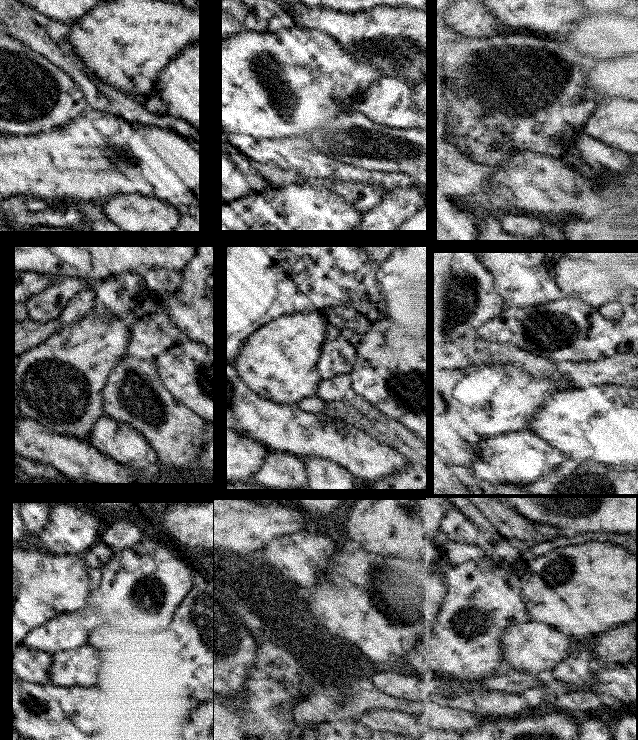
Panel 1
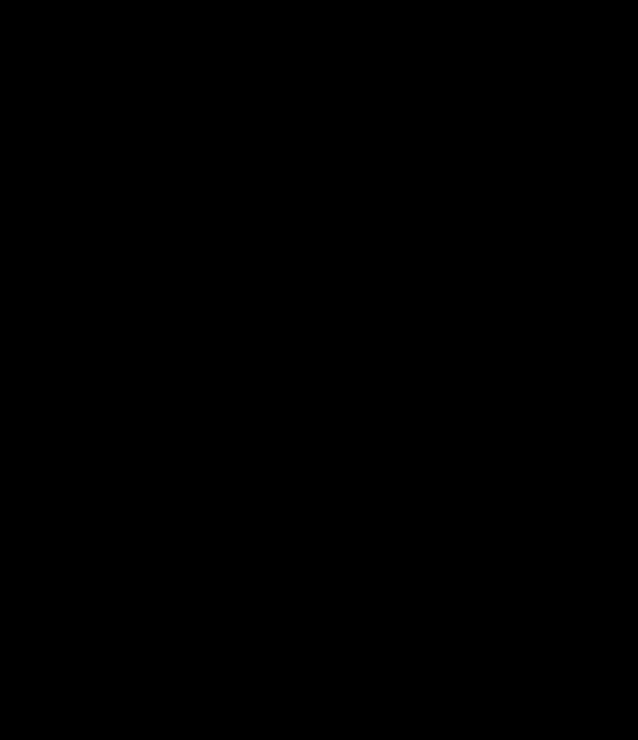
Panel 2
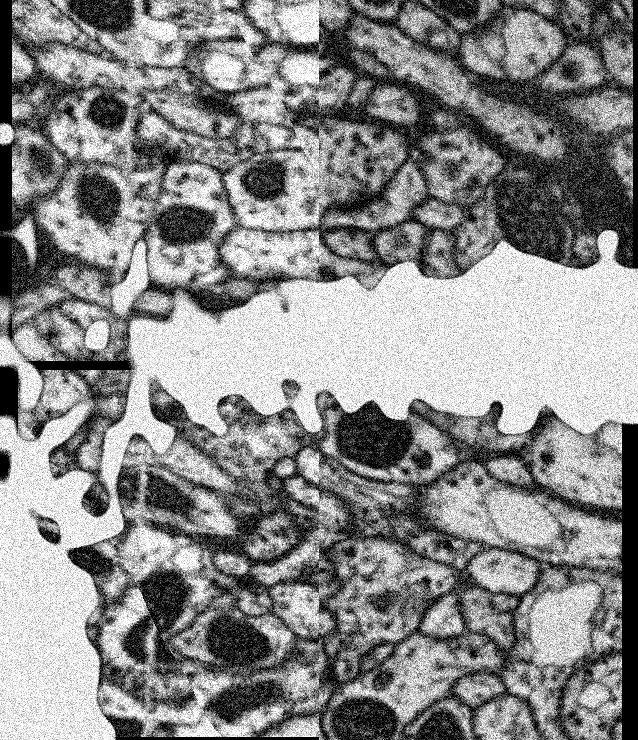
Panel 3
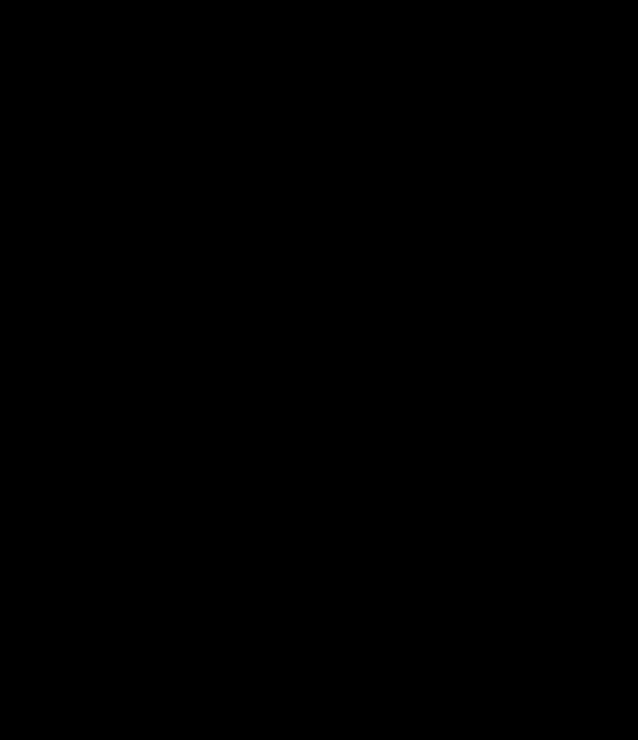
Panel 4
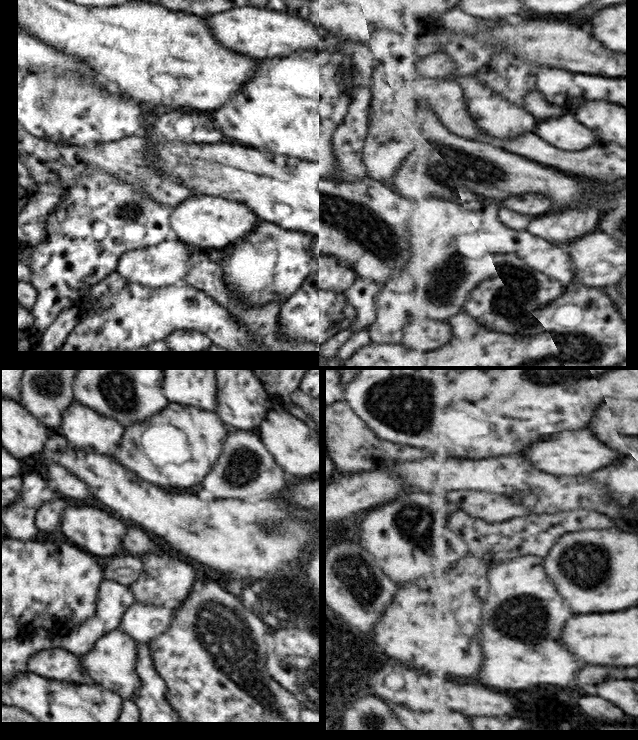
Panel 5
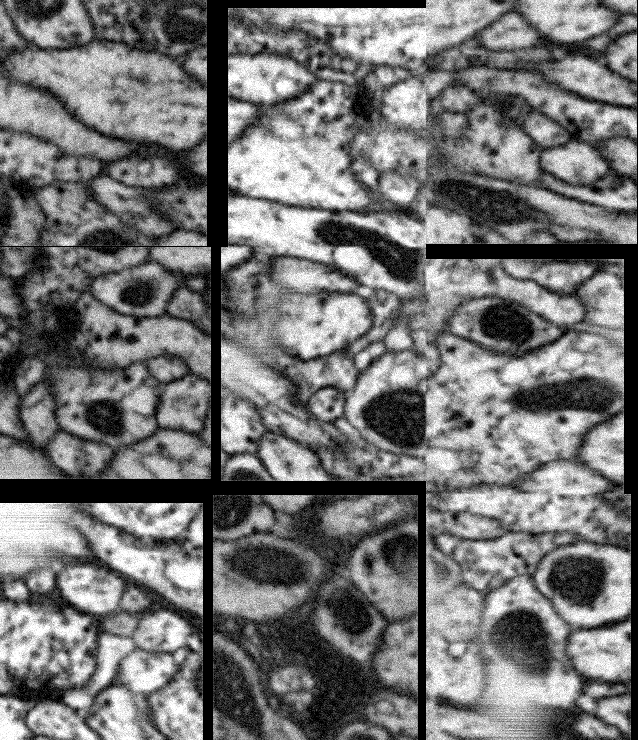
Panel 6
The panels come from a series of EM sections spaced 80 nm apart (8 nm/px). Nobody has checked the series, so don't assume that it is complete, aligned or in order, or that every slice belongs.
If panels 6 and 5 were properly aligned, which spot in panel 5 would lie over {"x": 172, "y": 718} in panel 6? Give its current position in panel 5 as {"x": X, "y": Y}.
{"x": 176, "y": 668}

